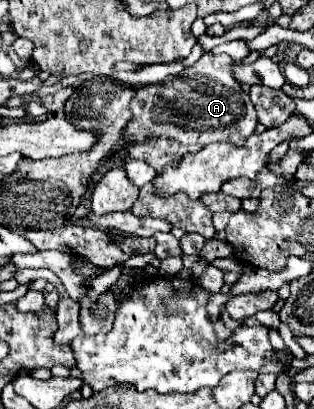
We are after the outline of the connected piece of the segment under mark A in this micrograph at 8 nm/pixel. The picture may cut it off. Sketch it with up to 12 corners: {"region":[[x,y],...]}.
{"region":[[230,56],[140,88],[118,146],[160,174],[258,120]]}

